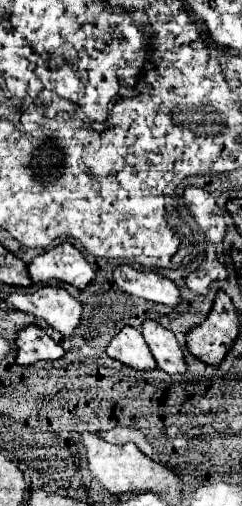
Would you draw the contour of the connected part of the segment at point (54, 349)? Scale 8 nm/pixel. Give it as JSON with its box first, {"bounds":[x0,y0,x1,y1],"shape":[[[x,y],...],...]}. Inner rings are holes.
{"bounds":[16,324,64,366],"shape":[[[34,324],[18,332],[16,346],[18,346],[16,364],[20,366],[30,366],[40,360],[58,360],[64,356],[64,348]]]}

